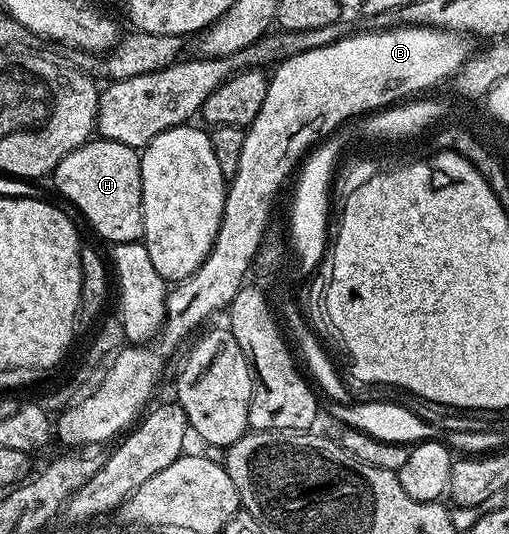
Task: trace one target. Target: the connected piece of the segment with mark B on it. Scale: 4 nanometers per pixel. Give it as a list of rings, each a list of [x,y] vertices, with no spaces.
[[[402,25],[388,29],[373,28],[369,32],[351,32],[341,37],[339,41],[333,41],[324,47],[316,47],[312,51],[297,53],[273,66],[274,74],[272,72],[269,74],[266,83],[264,104],[260,106],[256,119],[252,119],[252,123],[245,126],[246,134],[244,148],[240,151],[240,164],[236,167],[236,175],[229,178],[226,186],[224,215],[220,219],[220,231],[216,235],[212,251],[193,275],[177,282],[167,292],[166,321],[162,324],[162,332],[149,343],[127,344],[125,349],[118,352],[109,369],[103,373],[102,380],[97,382],[93,392],[86,395],[91,397],[86,397],[83,401],[75,400],[59,417],[56,417],[56,437],[57,440],[59,437],[66,447],[90,444],[105,446],[106,441],[113,442],[121,438],[147,412],[148,406],[155,400],[154,388],[157,387],[158,380],[166,369],[166,360],[177,351],[178,344],[189,333],[197,334],[203,328],[201,325],[213,313],[218,313],[221,309],[223,312],[230,306],[234,296],[242,290],[251,272],[253,257],[272,218],[270,208],[273,207],[282,184],[290,176],[290,180],[295,176],[296,170],[315,146],[343,128],[349,122],[346,121],[349,117],[361,118],[371,111],[381,110],[403,99],[413,98],[423,92],[421,89],[432,88],[433,85],[440,84],[445,77],[446,80],[453,78],[472,56],[472,48],[470,49],[469,43],[466,42],[469,40],[463,34],[453,33],[447,29]]]

